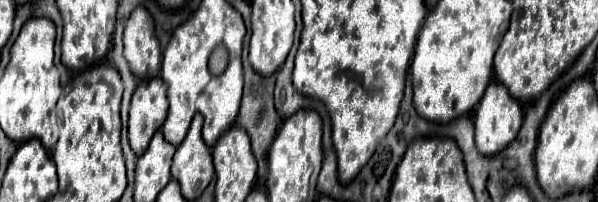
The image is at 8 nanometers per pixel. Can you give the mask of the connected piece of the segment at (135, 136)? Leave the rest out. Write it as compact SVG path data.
M152 78L144 86L136 88L130 104L130 146L136 156L142 156L156 130L162 128L168 116L166 86L162 78Z

